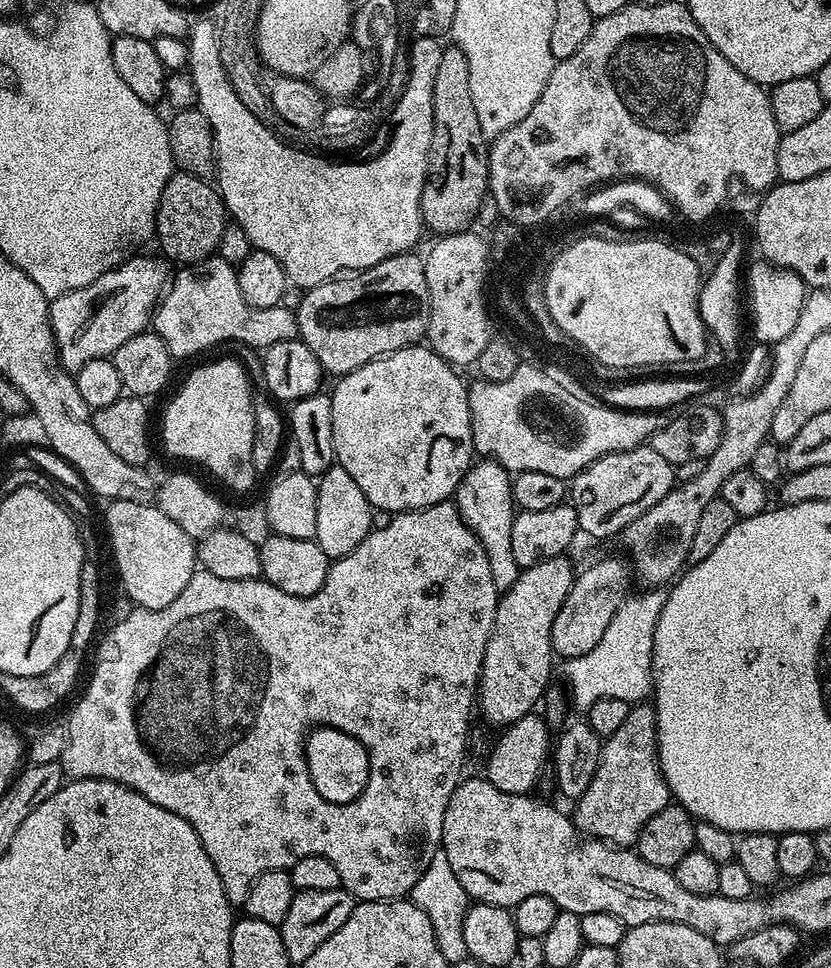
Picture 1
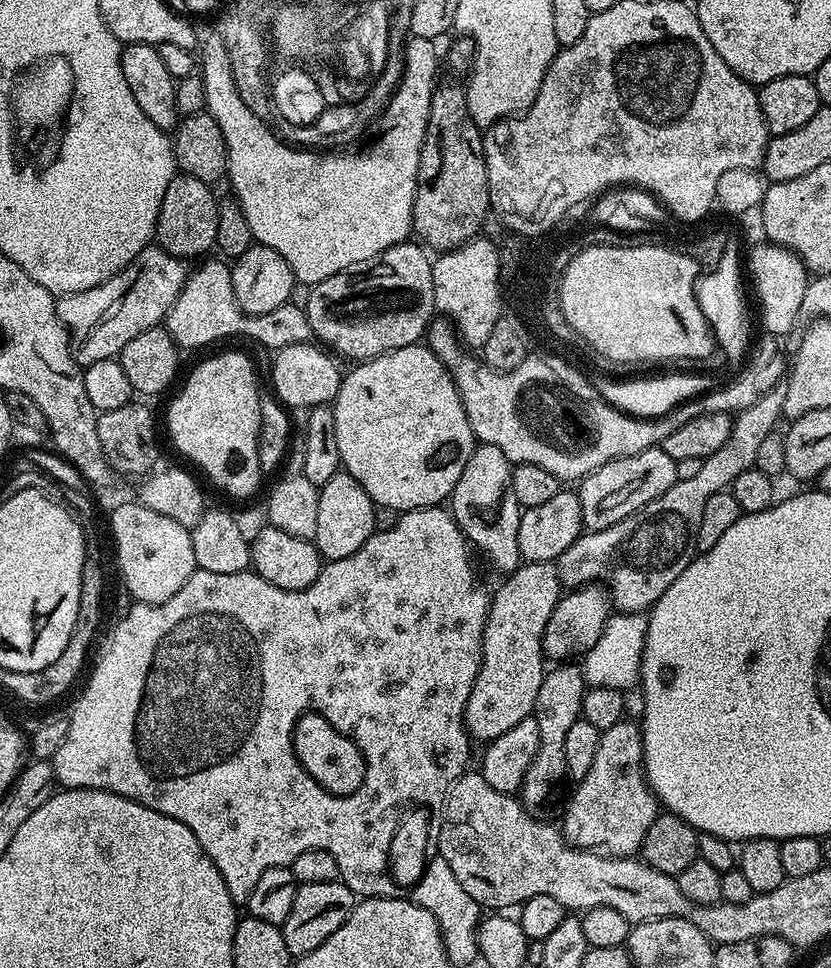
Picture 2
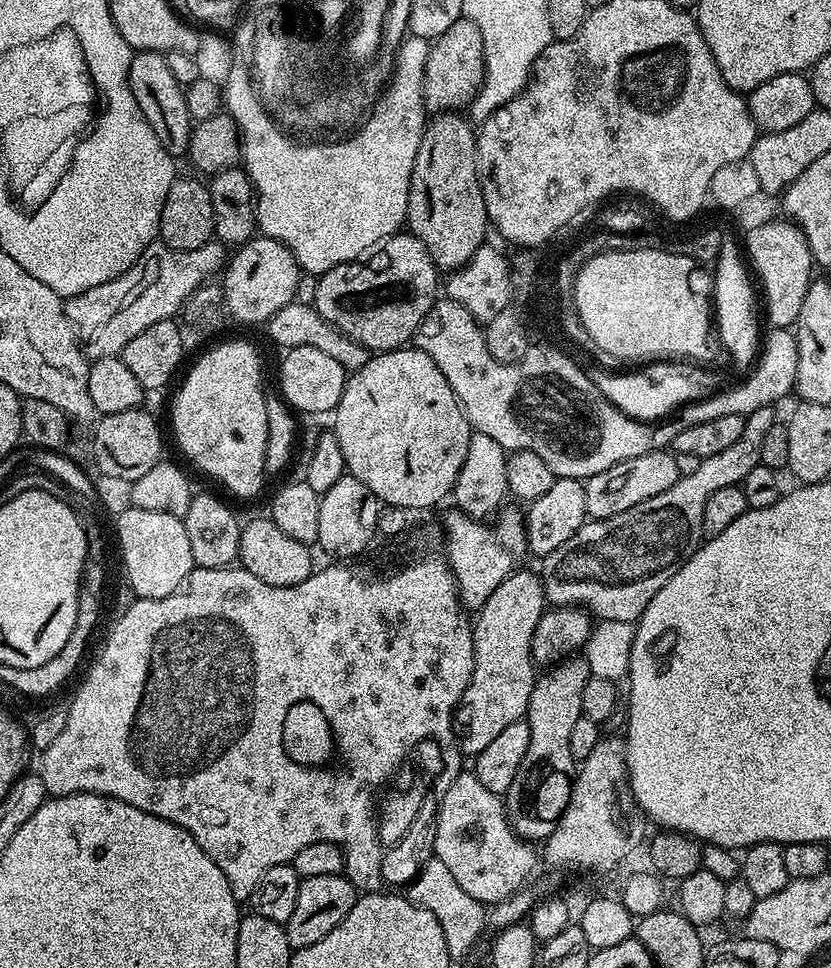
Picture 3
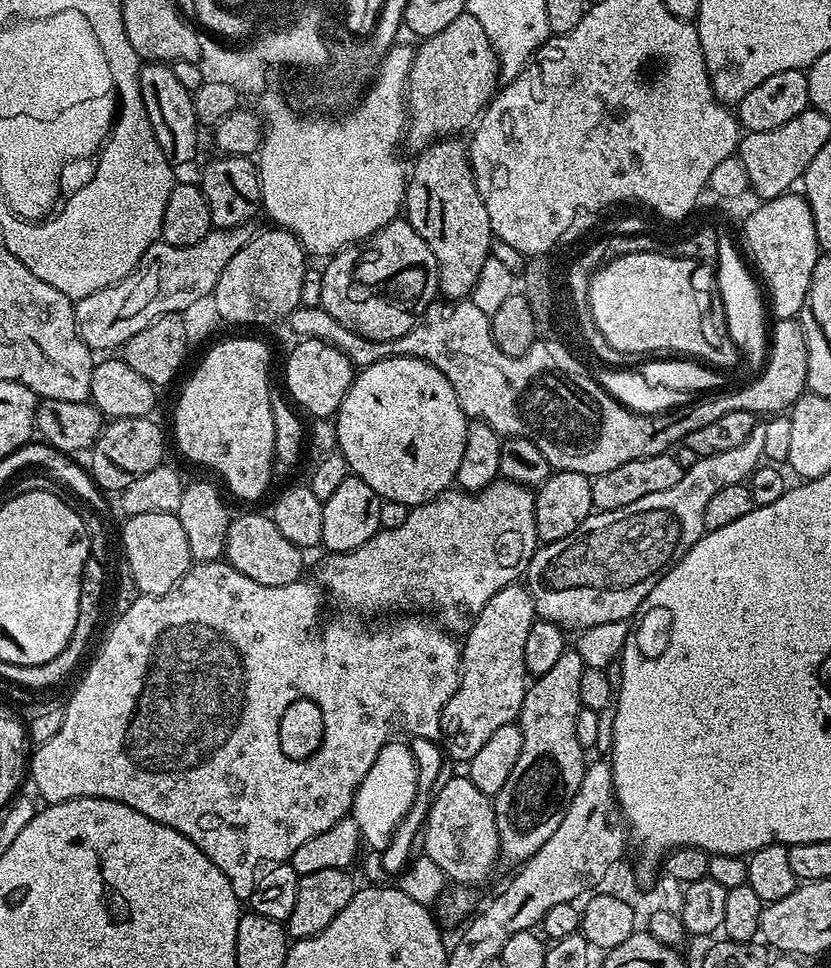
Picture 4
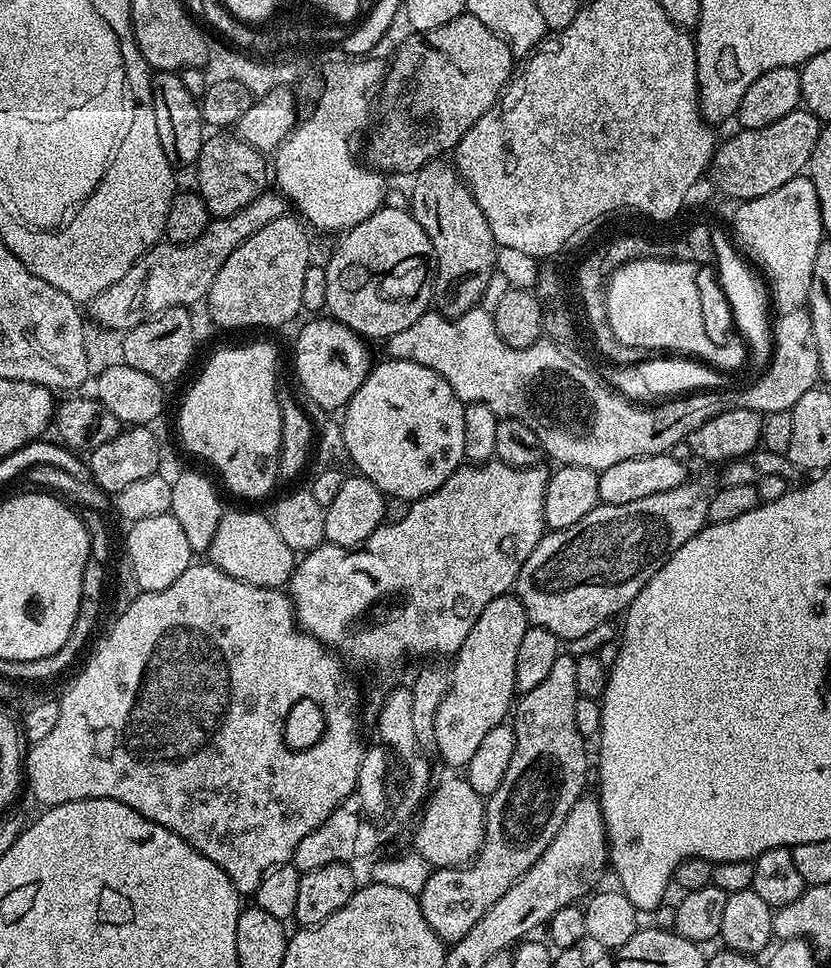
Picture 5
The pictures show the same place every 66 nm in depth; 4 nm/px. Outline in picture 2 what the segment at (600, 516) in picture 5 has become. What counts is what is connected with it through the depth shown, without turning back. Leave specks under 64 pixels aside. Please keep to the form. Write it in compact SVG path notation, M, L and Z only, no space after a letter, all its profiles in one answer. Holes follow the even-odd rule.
M781 382L762 394L754 406L735 413L726 446L722 446L718 454L710 454L710 458L702 462L702 470L698 470L698 474L677 480L666 494L654 498L654 502L642 506L642 510L622 518L622 522L606 526L606 530L585 531L580 535L574 546L554 561L561 585L571 590L603 582L610 589L611 603L619 611L647 613L658 598L666 594L670 582L674 582L674 578L678 578L692 557L697 555L698 525L702 523L706 502L714 494L731 489L734 478L738 478L742 470L754 467L754 457L758 455L766 434L777 431L776 423L784 416L785 402L786 383Z

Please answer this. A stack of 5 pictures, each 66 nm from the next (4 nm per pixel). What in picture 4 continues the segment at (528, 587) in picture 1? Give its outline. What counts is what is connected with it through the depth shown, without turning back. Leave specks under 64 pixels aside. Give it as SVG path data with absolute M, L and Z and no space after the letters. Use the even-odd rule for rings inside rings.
M517 582L498 590L498 594L486 602L482 614L478 614L472 628L463 637L460 688L454 698L446 702L440 727L442 744L449 757L452 755L461 762L472 760L494 730L513 723L519 717L524 691L530 683L524 665L526 637L536 619L531 594L523 583Z

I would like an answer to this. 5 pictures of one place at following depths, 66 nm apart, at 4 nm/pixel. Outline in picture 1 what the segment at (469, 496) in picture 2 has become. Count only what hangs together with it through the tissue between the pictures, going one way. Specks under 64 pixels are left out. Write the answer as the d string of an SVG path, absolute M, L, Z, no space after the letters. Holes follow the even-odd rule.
M480 458L468 469L454 493L454 503L460 516L486 550L490 562L490 574L494 578L497 593L502 594L514 586L522 569L514 562L514 550L510 550L510 530L517 514L512 503L513 477L494 459Z

